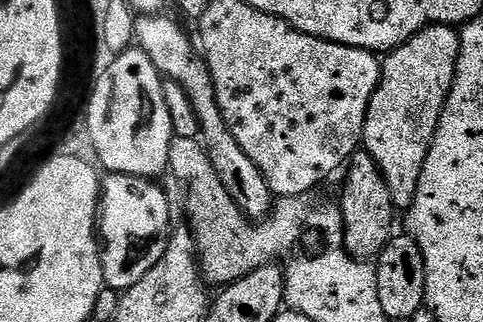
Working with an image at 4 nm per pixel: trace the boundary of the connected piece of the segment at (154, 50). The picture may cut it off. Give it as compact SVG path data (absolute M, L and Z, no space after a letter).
M166 17L138 18L134 33L137 49L146 53L148 60L152 60L152 64L156 66L163 79L180 84L180 88L188 92L188 100L192 100L192 108L196 108L200 134L204 139L204 149L210 156L210 163L216 176L220 176L220 184L224 184L228 196L232 196L240 212L244 212L251 220L261 220L274 209L276 195L268 188L268 180L264 180L260 168L256 168L256 164L252 164L252 160L244 156L244 148L236 144L236 136L232 136L224 120L224 112L220 112L218 107L216 88L210 69L206 66L205 57L196 49L195 43L194 46L190 43L189 36L172 19Z

